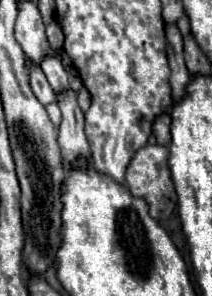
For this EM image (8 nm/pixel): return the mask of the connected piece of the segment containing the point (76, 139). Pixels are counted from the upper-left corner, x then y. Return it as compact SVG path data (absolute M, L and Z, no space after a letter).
M70 88L70 96L58 96L58 92L56 92L56 102L58 102L60 110L62 110L62 124L58 128L58 144L62 148L64 162L72 164L80 156L90 158L90 146L88 146L88 140L86 140L86 134L84 134L84 112L80 110L80 106L76 102L74 90Z

